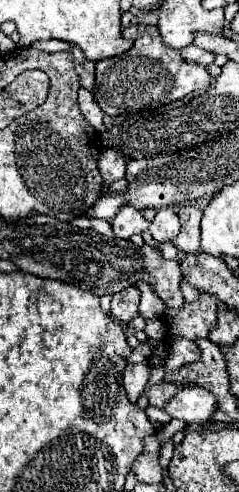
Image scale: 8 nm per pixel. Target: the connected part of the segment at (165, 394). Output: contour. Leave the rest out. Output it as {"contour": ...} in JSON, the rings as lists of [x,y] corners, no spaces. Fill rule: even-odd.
{"contour":[[[162,380],[160,384],[146,384],[144,388],[144,394],[150,402],[150,406],[158,406],[158,408],[164,408],[170,398],[180,390],[180,388],[188,388],[188,386],[198,386],[198,384],[176,384],[176,382],[168,382],[168,380]]]}

